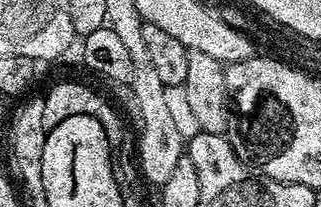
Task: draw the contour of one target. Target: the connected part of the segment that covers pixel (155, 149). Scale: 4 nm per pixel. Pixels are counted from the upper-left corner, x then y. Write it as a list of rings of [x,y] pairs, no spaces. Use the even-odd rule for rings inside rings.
[[[141,28],[118,29],[124,47],[128,47],[128,55],[132,55],[134,74],[128,83],[128,89],[134,96],[134,105],[138,108],[138,165],[142,168],[142,177],[148,184],[161,187],[168,183],[172,171],[176,171],[176,163],[184,155],[184,137],[182,129],[170,110],[170,101],[166,98],[168,87],[160,83],[160,75],[156,75],[156,67],[152,67],[152,59],[148,59],[148,47],[144,47],[144,35]]]

